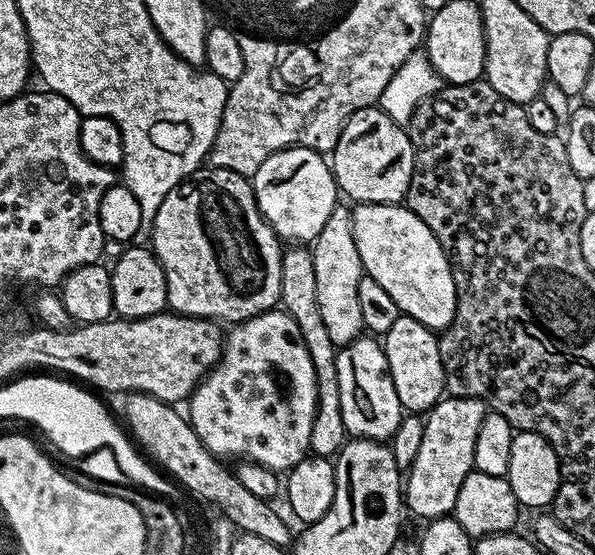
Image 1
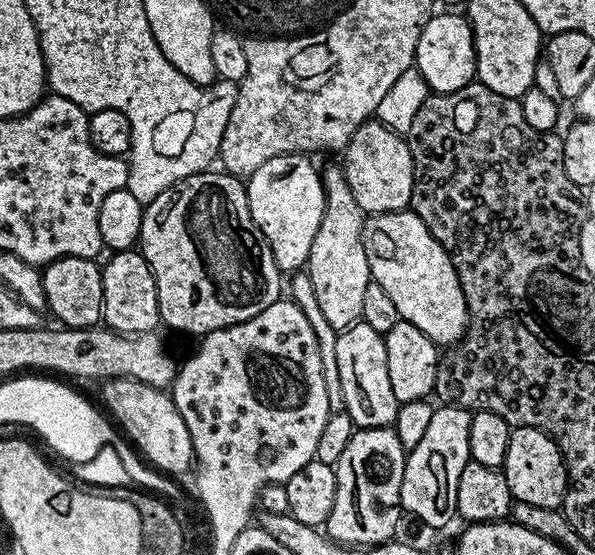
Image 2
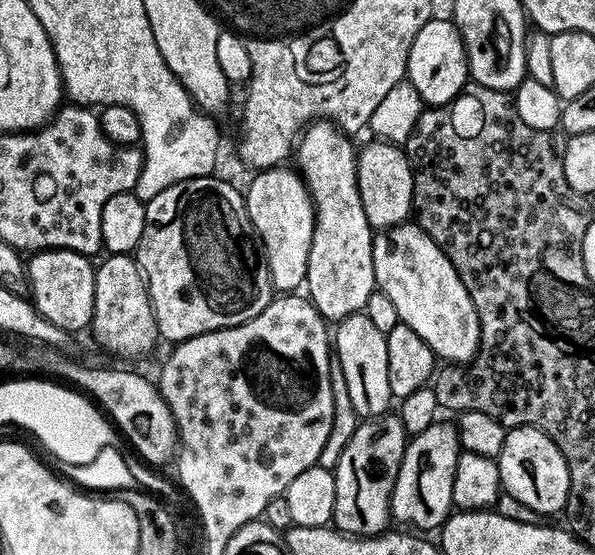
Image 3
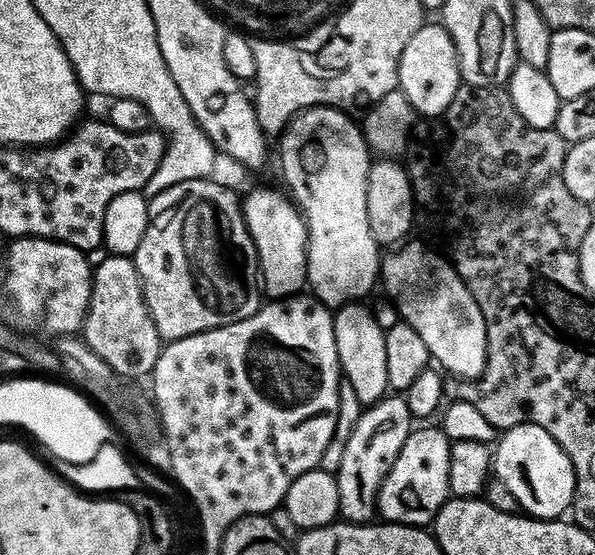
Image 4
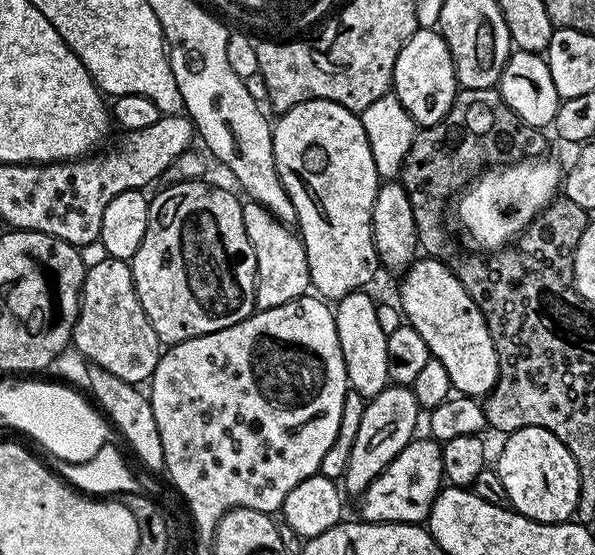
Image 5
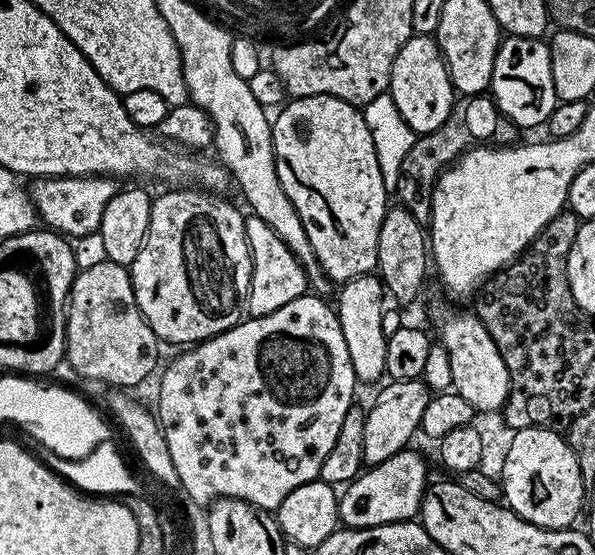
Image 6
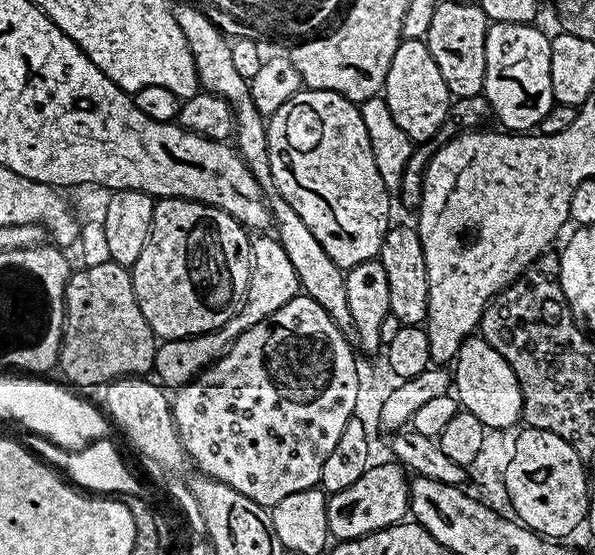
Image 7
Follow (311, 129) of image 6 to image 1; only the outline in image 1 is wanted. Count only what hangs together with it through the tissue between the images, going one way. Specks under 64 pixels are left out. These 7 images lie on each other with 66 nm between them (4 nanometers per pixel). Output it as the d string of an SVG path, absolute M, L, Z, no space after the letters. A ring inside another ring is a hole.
M337 206L326 218L326 226L311 241L310 251L314 258L314 274L318 278L318 310L322 310L322 322L330 334L330 342L343 346L354 342L365 331L362 307L358 300L358 282L365 276L358 258L358 246L354 246L351 211Z

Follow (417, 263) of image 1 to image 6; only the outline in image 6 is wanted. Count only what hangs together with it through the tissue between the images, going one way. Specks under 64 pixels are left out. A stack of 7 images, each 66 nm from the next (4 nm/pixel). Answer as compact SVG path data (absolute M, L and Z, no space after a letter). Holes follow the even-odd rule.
M440 308L436 312L436 328L440 331L438 342L450 358L454 391L466 398L477 413L499 413L508 400L508 371L506 362L502 362L502 354L498 354L498 346L494 346L494 338L490 338L479 316L472 310L459 312L456 308Z

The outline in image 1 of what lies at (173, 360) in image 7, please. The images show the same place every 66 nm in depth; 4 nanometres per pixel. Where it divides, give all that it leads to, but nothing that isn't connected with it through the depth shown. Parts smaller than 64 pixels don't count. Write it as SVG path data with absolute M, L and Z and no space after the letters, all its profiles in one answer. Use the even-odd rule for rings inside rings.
M283 148L250 177L252 193L264 220L284 242L311 242L326 226L326 218L338 206L338 189L332 165L312 148ZM305 240L305 241L304 241Z

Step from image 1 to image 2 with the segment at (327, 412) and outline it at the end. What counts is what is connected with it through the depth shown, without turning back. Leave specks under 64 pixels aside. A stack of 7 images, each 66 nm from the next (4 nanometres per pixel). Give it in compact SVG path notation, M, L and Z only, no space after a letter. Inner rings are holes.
M306 270L291 273L289 282L286 284L286 292L290 299L297 304L306 314L311 329L314 330L314 338L318 340L318 354L322 354L322 374L326 374L326 398L330 402L330 410L326 418L326 427L322 429L322 438L318 438L318 450L316 459L324 464L335 466L338 458L342 458L342 450L346 450L346 442L350 442L354 425L350 414L346 410L346 398L342 398L342 382L338 378L338 358L336 357L336 329L326 322L322 315L322 309L318 306L318 297L314 294L314 282L310 282L310 274Z

